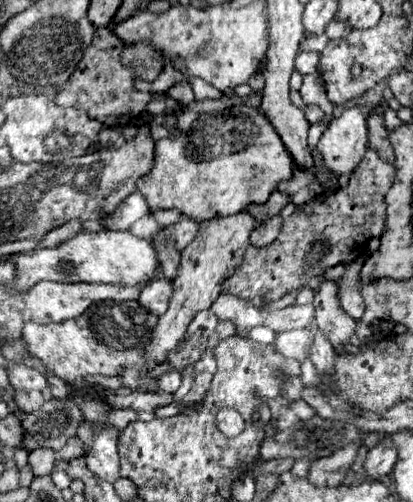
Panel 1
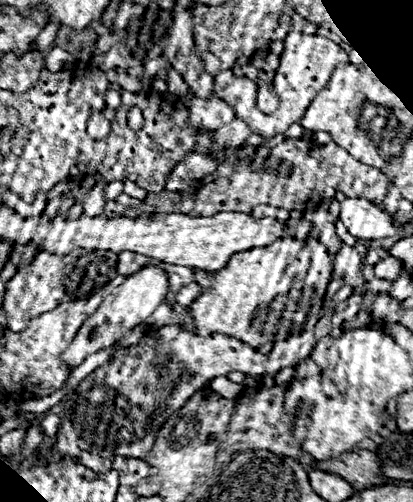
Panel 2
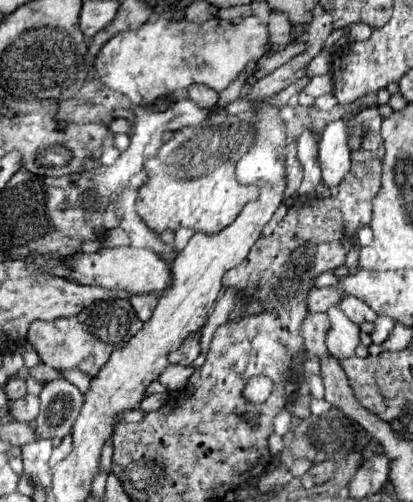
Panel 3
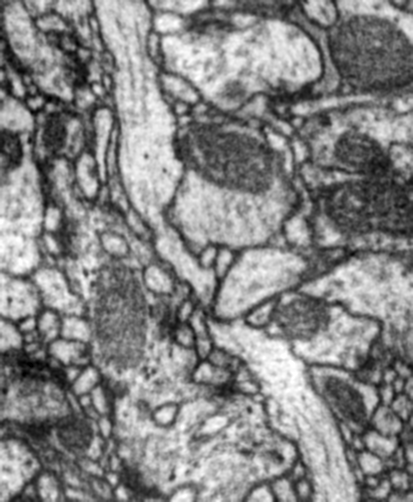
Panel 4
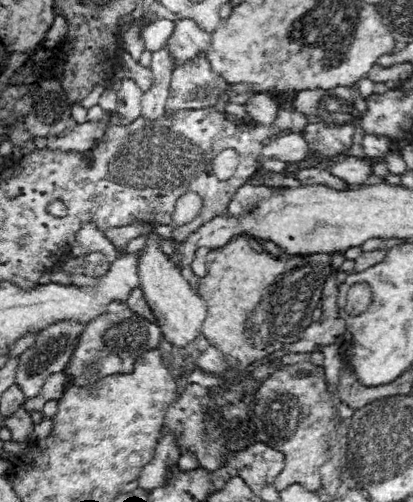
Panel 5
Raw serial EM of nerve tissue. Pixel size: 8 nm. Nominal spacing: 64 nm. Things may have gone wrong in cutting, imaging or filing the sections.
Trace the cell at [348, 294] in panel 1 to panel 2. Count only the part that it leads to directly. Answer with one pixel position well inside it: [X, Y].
[266, 99]

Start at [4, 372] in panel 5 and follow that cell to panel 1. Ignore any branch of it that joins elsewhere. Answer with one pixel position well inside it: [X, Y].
[8, 432]

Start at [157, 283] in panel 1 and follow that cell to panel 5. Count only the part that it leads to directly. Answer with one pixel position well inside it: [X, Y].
[136, 303]

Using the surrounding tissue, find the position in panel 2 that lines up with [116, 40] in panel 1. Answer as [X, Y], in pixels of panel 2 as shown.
[310, 450]

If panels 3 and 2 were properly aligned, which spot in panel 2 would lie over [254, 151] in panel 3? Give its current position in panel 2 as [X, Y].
[305, 278]

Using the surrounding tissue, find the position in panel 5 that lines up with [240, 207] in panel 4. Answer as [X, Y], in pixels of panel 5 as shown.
[242, 308]

